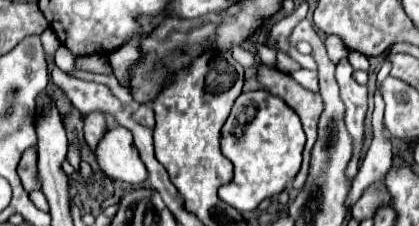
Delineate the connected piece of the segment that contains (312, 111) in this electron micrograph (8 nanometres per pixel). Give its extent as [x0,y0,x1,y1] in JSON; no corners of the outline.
[256,62,322,190]

